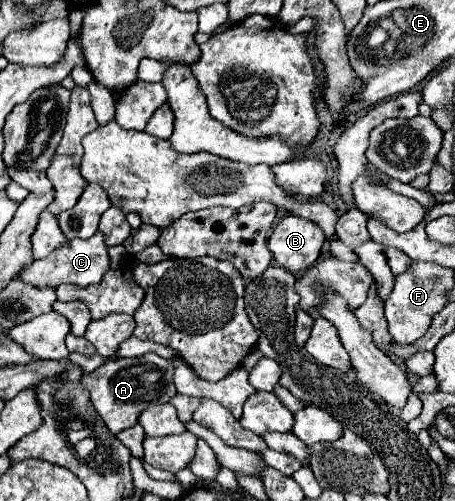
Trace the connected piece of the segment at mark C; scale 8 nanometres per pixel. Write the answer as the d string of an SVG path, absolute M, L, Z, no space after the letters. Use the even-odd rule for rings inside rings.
M96 231L90 239L72 239L68 245L62 245L54 249L48 257L36 259L32 265L24 267L20 277L26 283L38 285L38 287L58 287L62 283L74 283L80 287L100 283L100 279L110 269L110 257L108 257L108 245L104 241L102 231Z

